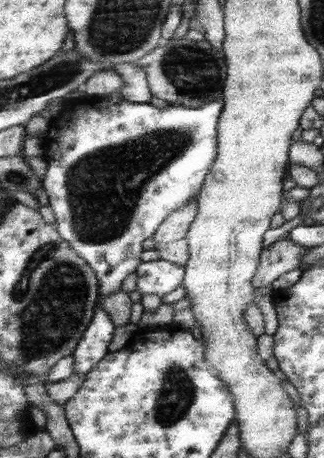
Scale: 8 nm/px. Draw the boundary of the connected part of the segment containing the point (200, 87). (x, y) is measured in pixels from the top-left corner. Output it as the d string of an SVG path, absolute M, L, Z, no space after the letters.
M187 37L162 41L137 64L145 72L151 94L164 99L170 106L197 108L224 99L224 85L228 78L228 63L222 50L208 40L193 41Z

